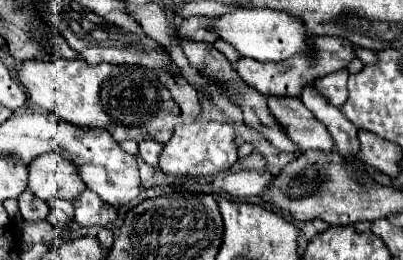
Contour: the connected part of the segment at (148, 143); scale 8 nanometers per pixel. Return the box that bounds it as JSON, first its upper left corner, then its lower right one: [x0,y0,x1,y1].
[139,139,163,167]

